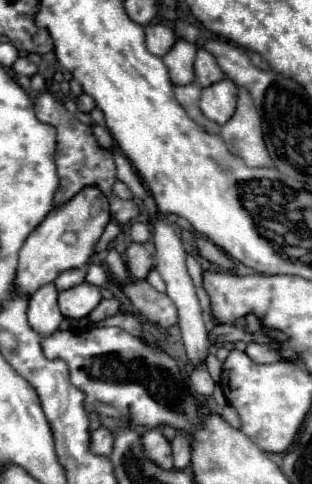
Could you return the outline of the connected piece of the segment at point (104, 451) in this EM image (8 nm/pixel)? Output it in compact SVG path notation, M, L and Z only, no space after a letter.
M97 428L91 434L91 444L89 444L91 452L97 456L111 456L113 452L113 434L107 428Z

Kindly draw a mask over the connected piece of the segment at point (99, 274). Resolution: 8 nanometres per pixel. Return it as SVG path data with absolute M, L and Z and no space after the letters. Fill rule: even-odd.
M87 264L87 268L85 268L85 280L87 280L89 284L103 286L103 284L109 280L109 276L107 276L107 272L105 272L101 266Z

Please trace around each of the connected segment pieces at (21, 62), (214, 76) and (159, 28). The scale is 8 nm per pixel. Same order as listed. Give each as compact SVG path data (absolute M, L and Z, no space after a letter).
M19 56L19 58L15 60L13 70L15 70L17 74L23 74L23 76L33 76L33 74L37 74L37 66L35 66L29 58L25 58L25 56Z
M199 50L197 52L197 60L195 60L195 82L205 88L205 86L211 86L219 80L223 80L225 74L223 70L217 66L215 58L207 52L207 50Z
M149 24L145 26L145 38L147 38L147 50L151 54L165 56L169 48L175 44L177 34L165 24Z

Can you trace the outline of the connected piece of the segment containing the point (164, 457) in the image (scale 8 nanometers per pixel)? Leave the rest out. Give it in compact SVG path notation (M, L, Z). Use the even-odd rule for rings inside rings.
M159 428L145 432L145 454L159 464L161 468L173 468L173 456L171 456L171 444L161 434Z

